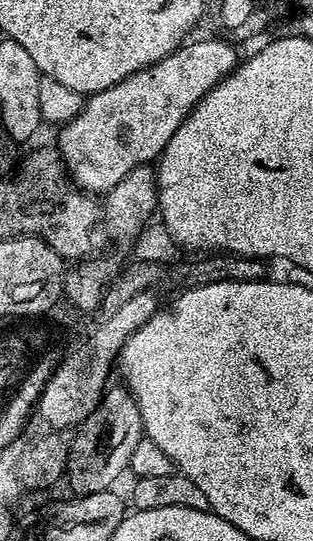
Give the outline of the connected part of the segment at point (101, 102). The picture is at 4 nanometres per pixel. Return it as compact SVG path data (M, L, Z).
M201 38L198 42L186 41L175 52L168 54L163 60L119 80L119 84L111 84L111 88L103 88L98 94L90 94L85 98L85 107L70 120L60 127L57 134L56 149L62 159L67 163L76 185L86 192L94 195L104 195L131 168L139 168L156 163L161 153L167 148L171 136L187 120L187 116L197 107L199 100L215 88L228 74L239 65L237 50L232 46L232 41L224 42L221 38Z

